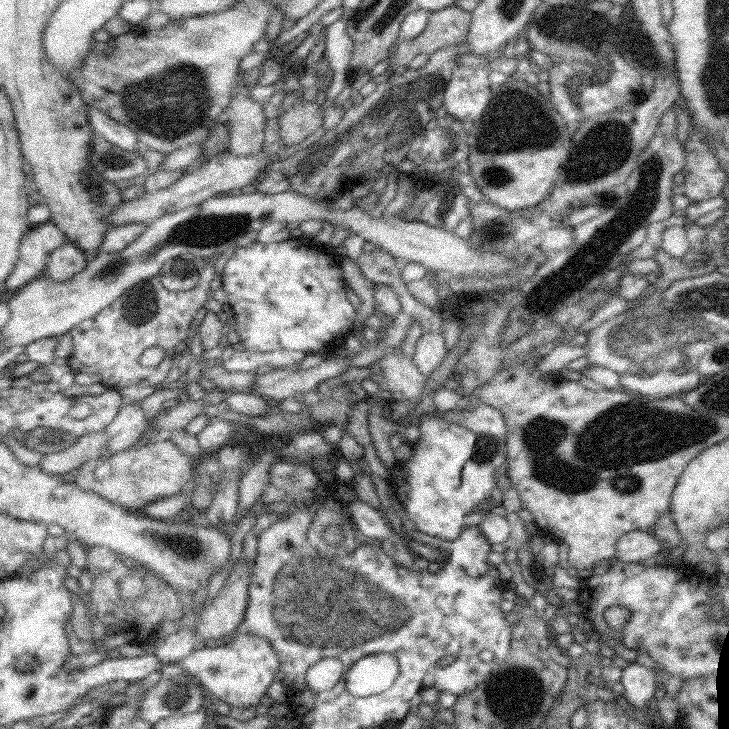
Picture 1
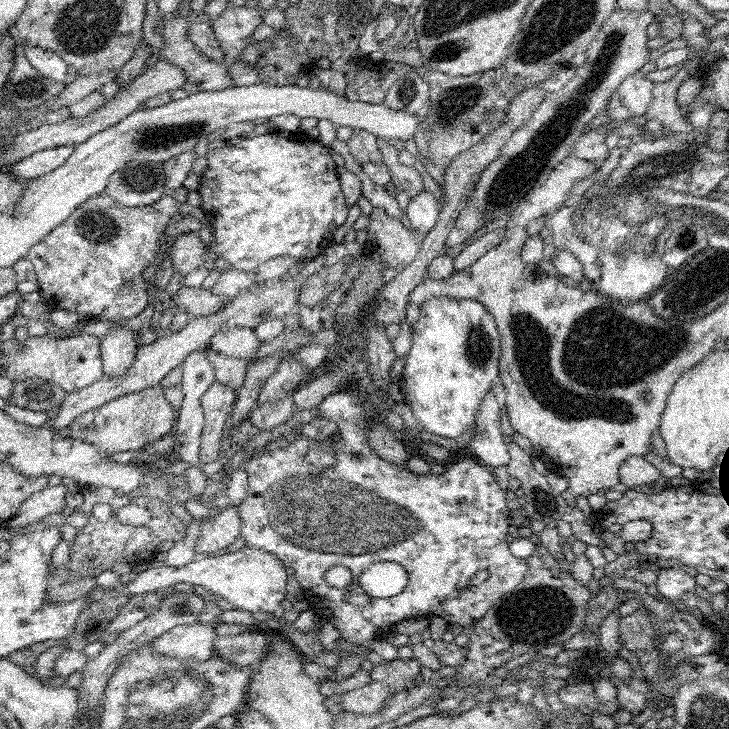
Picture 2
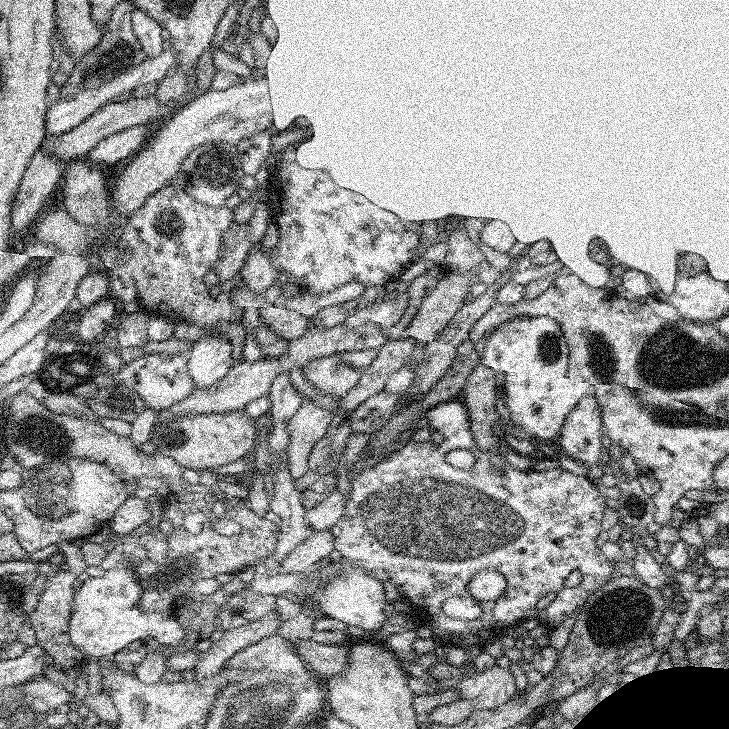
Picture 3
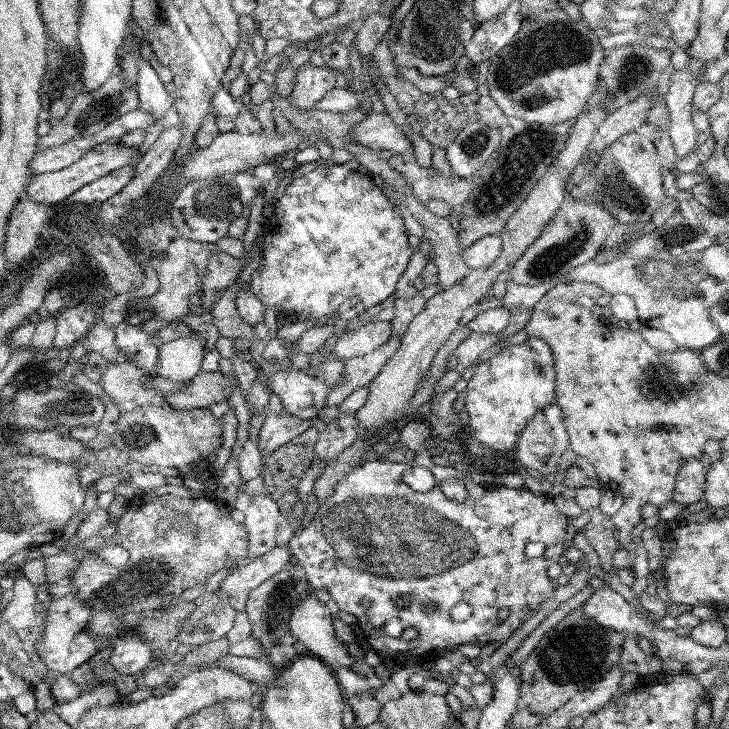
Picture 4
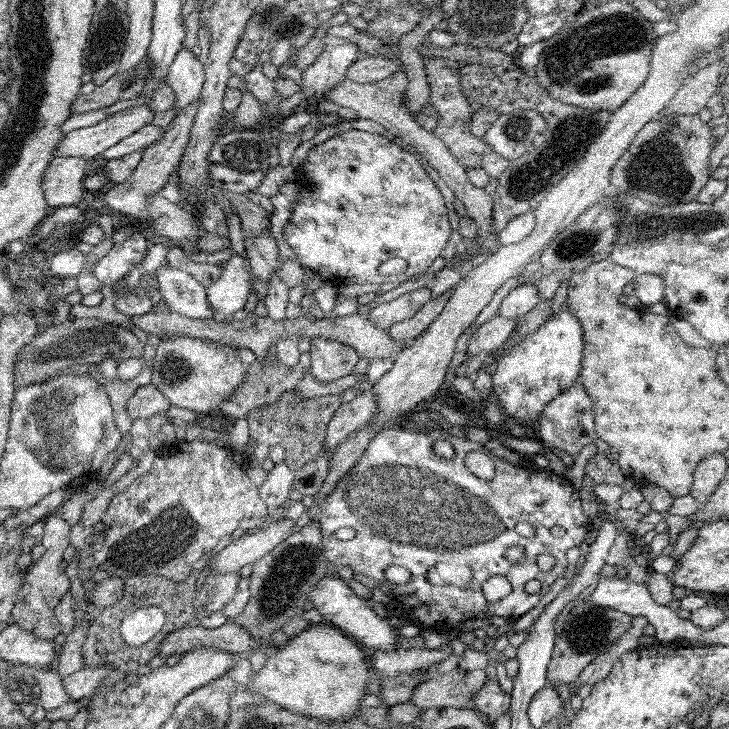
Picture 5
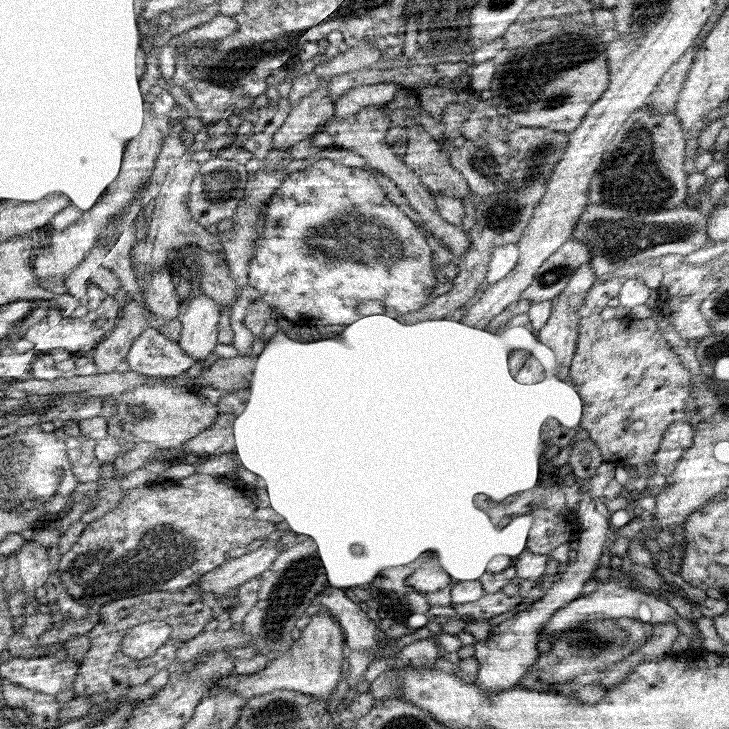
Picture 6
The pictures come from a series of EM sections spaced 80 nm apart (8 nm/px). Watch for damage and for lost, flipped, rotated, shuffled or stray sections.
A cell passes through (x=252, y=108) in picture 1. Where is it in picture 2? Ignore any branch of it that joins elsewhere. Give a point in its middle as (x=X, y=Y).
(x=211, y=77)

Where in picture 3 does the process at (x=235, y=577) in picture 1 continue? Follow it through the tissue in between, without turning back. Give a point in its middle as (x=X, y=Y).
(x=304, y=557)

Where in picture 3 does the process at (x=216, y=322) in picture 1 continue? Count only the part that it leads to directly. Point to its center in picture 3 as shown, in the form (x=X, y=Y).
(x=259, y=273)

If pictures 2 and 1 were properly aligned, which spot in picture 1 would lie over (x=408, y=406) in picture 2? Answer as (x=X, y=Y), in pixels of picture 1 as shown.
(x=410, y=506)

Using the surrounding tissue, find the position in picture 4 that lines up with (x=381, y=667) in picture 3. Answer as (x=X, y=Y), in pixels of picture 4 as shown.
(x=319, y=684)

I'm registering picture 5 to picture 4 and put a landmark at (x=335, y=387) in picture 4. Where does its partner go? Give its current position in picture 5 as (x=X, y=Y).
(x=366, y=350)

